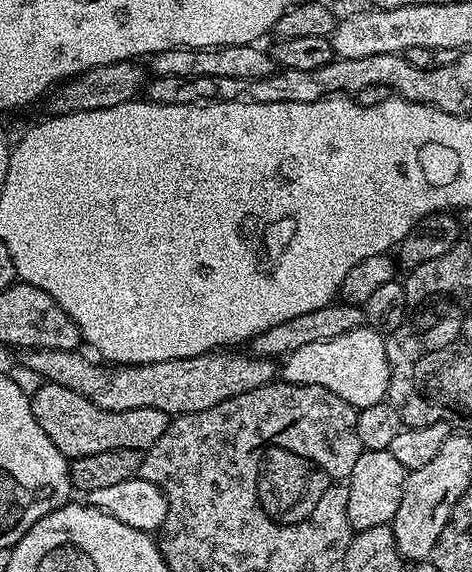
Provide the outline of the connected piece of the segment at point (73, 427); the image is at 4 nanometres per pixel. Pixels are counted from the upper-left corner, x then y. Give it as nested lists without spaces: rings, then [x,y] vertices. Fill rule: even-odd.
[[[52,382],[39,384],[30,399],[37,424],[45,428],[45,436],[53,440],[53,444],[68,460],[121,448],[145,452],[153,444],[157,444],[157,440],[161,440],[161,432],[165,432],[169,421],[169,415],[157,408],[133,408],[129,412],[109,412],[105,408],[97,408],[97,404],[93,404],[85,396]]]

